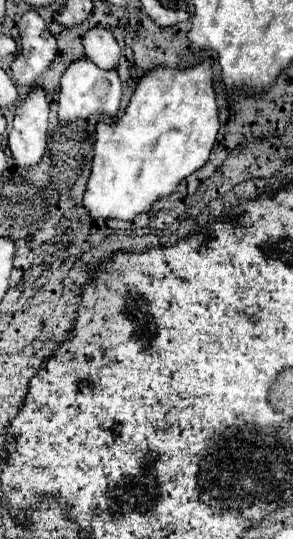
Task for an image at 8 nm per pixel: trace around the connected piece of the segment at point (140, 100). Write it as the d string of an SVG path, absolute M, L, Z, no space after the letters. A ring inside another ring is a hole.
M204 60L198 66L188 70L174 68L156 68L140 78L136 92L132 94L128 108L120 120L114 124L98 122L96 126L96 144L94 144L94 160L92 174L84 192L84 208L92 218L118 218L132 220L142 212L150 212L152 204L164 196L176 192L178 184L200 170L210 156L218 134L218 104L212 86L212 62Z

